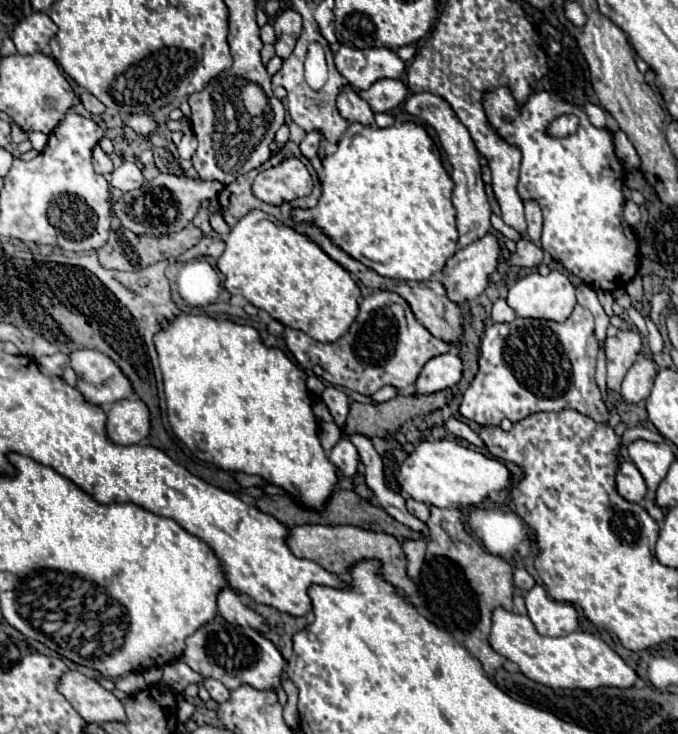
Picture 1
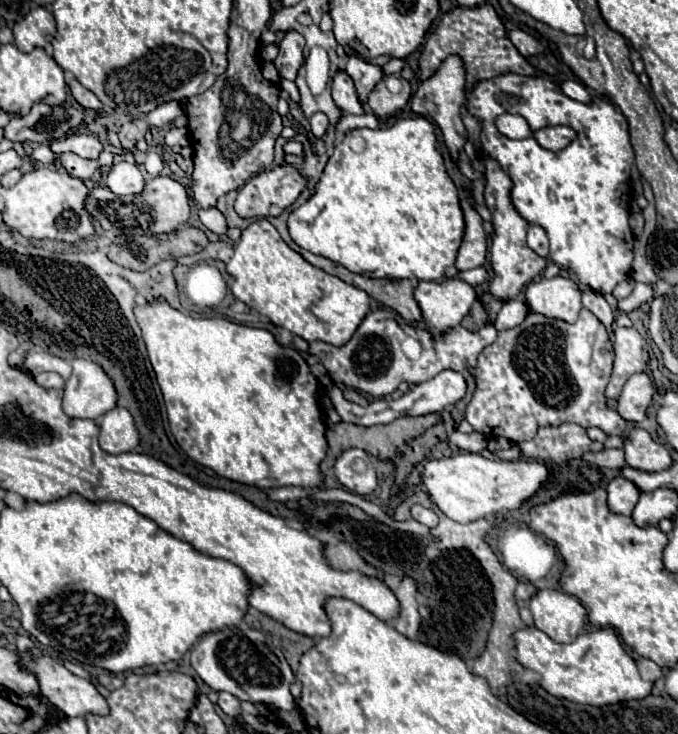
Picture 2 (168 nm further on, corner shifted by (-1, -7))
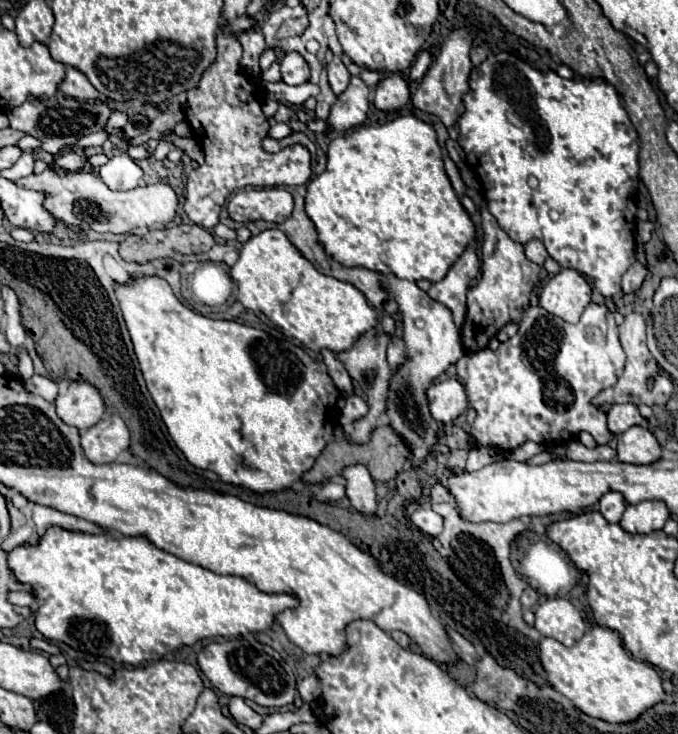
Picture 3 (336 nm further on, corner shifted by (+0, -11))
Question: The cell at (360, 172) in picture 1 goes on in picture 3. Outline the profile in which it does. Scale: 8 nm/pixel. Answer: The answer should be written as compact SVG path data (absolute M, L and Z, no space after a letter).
M413 114L399 116L399 118L385 122L385 124L379 124L379 126L359 126L351 134L337 136L329 144L325 172L321 176L317 176L315 180L311 180L311 184L309 184L307 198L305 198L305 210L309 212L309 218L315 222L317 232L321 236L321 244L325 244L325 250L329 252L329 256L333 256L335 260L339 260L345 266L363 266L363 268L369 268L369 270L375 270L375 272L381 272L381 274L389 272L389 274L395 274L397 278L405 278L405 280L411 280L411 282L417 282L421 278L425 278L429 282L443 280L445 274L449 272L449 268L453 266L453 262L465 252L469 242L475 238L475 224L469 218L463 204L459 202L459 198L457 198L457 194L455 194L455 190L453 190L453 186L451 186L451 182L445 174L441 148L437 144L437 134L435 134L433 126L415 118Z

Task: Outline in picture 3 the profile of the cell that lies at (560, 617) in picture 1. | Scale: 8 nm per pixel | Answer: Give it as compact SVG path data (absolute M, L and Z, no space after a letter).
M545 598L535 608L535 628L547 638L573 646L585 634L585 620L567 598Z

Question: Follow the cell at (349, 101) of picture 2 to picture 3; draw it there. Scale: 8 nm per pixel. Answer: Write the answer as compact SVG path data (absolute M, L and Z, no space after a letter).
M333 54L333 60L325 64L325 72L327 72L327 78L329 78L331 90L333 90L335 94L345 92L345 88L349 86L351 74L349 74L349 70L345 68L345 64L341 62L341 56Z

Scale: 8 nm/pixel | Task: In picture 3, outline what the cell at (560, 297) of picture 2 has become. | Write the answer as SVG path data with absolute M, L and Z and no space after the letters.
M565 268L547 282L539 296L539 304L565 322L575 324L579 322L585 306L591 302L591 292L591 284L583 274Z

